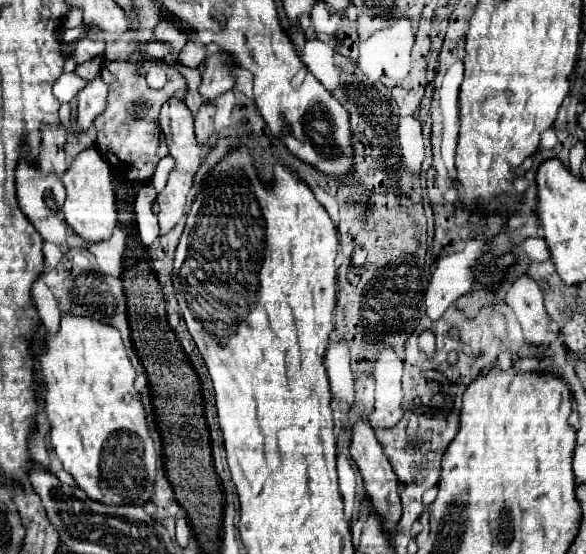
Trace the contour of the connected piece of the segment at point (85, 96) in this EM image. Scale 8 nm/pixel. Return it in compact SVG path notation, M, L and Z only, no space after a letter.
M95 77L93 81L89 81L85 85L85 89L79 91L77 95L77 103L79 103L79 109L77 109L77 125L81 131L87 131L95 117L99 113L105 111L105 83L101 81L101 77Z

